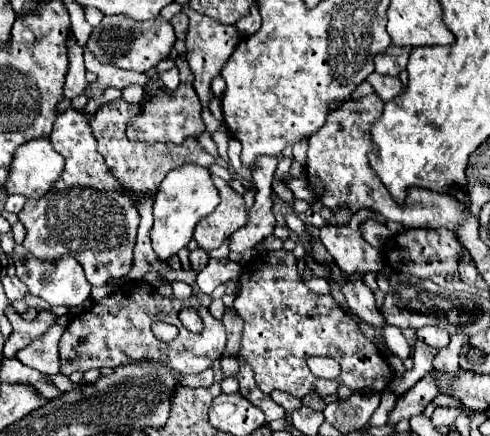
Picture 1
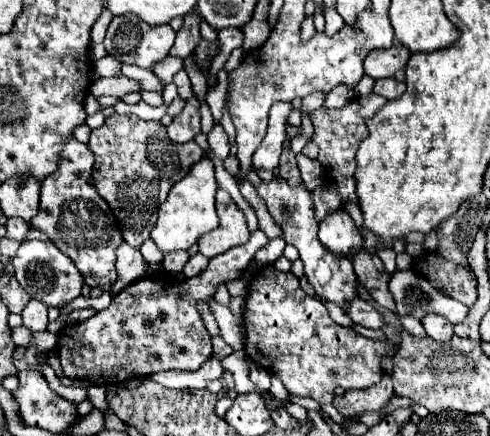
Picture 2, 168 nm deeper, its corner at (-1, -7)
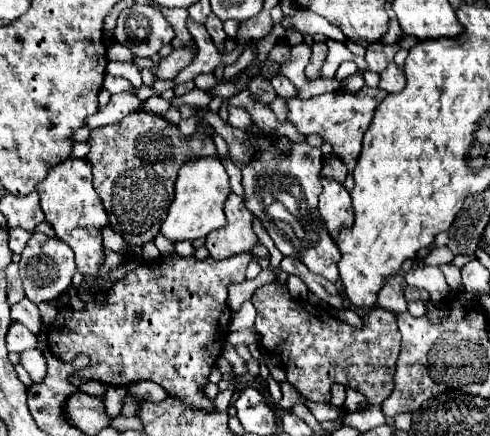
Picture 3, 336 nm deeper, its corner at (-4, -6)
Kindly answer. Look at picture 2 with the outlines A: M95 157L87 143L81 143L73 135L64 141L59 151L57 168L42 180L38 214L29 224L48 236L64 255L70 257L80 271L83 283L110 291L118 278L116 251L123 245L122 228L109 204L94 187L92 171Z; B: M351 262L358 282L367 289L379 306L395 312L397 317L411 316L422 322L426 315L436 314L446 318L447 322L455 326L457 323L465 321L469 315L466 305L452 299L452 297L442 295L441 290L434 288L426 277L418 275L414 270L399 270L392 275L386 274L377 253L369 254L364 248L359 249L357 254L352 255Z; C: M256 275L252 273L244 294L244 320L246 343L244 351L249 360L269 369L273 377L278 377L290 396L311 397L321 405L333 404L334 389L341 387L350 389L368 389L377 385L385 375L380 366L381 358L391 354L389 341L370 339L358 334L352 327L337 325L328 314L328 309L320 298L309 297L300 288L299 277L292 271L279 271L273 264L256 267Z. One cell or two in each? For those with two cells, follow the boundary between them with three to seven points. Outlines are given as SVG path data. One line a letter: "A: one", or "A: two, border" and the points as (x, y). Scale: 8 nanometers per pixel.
A: one
B: two, border (391, 275), (388, 281), (388, 289), (394, 301), (395, 311)
C: one

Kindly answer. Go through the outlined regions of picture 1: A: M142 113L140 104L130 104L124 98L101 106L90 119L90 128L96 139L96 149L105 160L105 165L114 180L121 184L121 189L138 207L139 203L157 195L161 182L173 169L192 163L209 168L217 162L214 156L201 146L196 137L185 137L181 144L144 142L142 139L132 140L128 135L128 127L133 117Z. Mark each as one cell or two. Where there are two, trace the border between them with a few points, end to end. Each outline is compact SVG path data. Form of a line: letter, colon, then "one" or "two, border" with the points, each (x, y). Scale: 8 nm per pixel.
A: one

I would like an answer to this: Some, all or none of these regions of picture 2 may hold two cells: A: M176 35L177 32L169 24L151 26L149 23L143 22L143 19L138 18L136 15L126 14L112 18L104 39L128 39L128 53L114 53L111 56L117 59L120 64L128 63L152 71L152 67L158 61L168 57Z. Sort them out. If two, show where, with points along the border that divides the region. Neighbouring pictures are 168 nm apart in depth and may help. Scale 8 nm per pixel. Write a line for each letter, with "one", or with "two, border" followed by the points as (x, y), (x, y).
A: one

